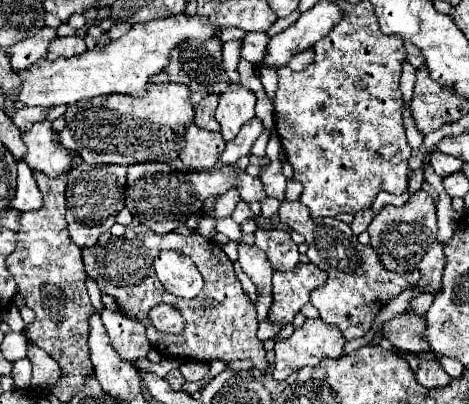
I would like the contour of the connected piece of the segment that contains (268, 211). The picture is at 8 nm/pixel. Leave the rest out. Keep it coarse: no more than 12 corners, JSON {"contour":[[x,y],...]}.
{"contour":[[266,197],[261,204],[260,217],[270,219],[275,229],[290,233],[276,217],[282,202]]}

